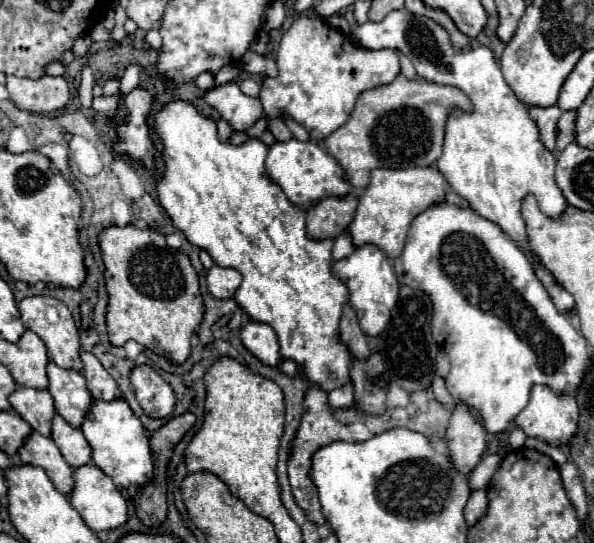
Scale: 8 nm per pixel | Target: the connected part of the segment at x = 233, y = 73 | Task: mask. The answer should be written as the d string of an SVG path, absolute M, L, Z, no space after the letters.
M228 64L230 67L223 67L217 74L215 74L215 84L223 85L233 81L233 79L238 79L240 75L239 68L232 64Z

